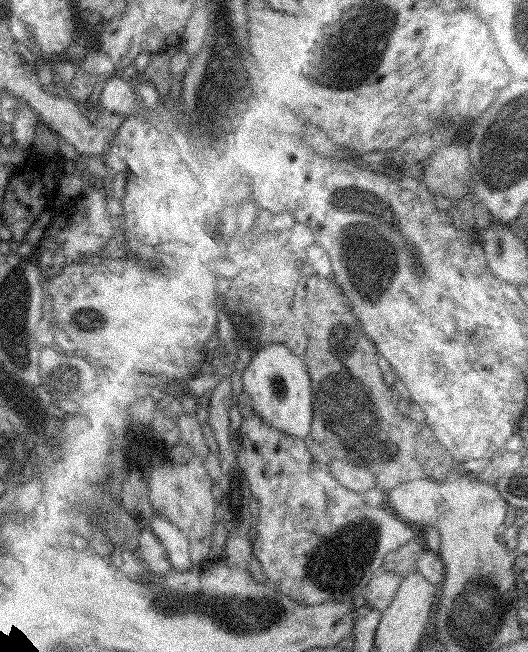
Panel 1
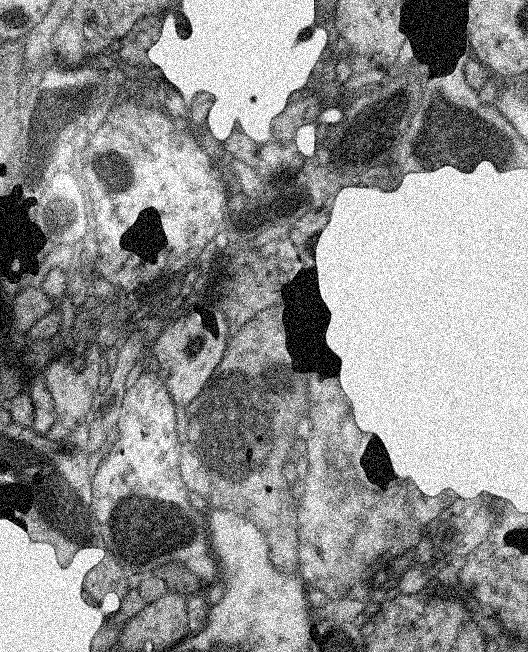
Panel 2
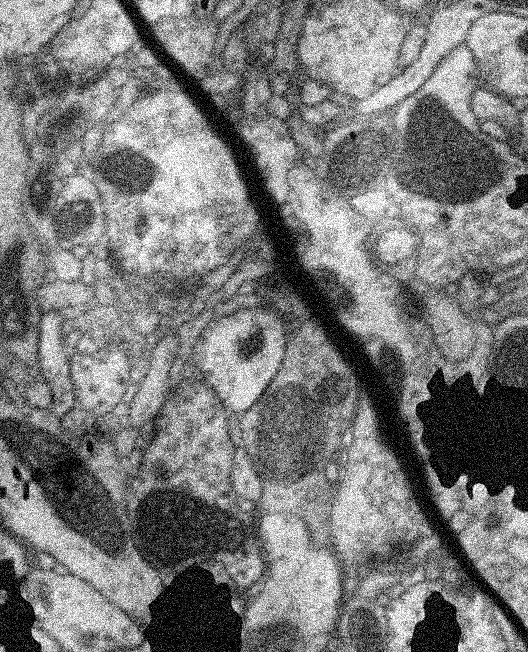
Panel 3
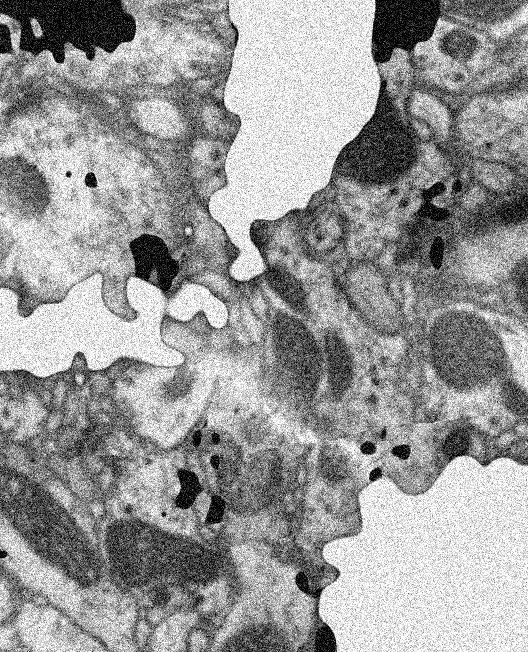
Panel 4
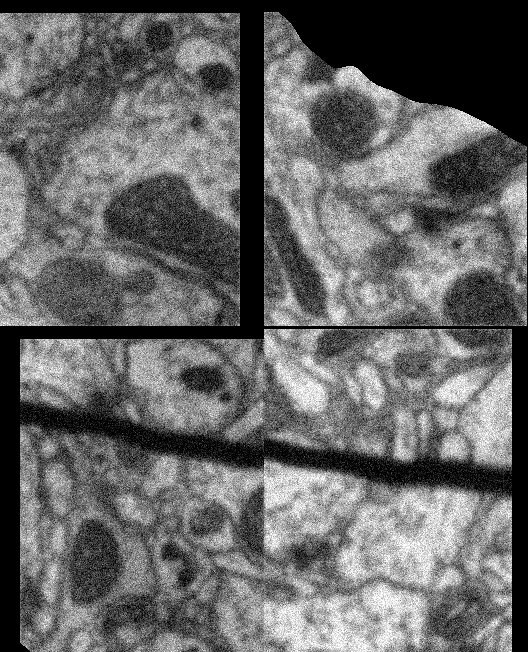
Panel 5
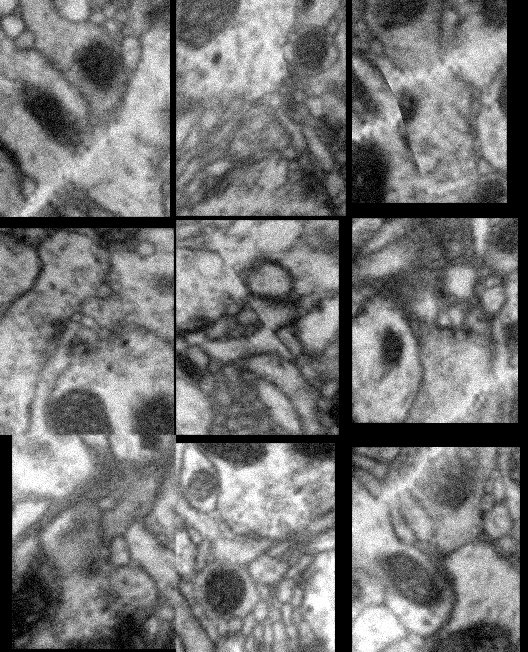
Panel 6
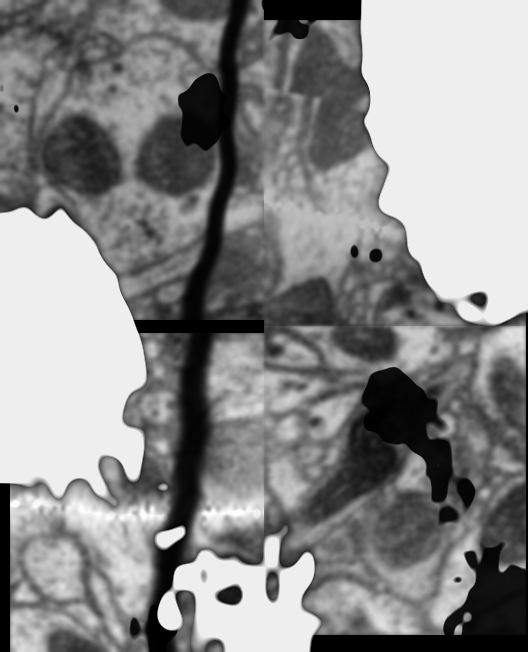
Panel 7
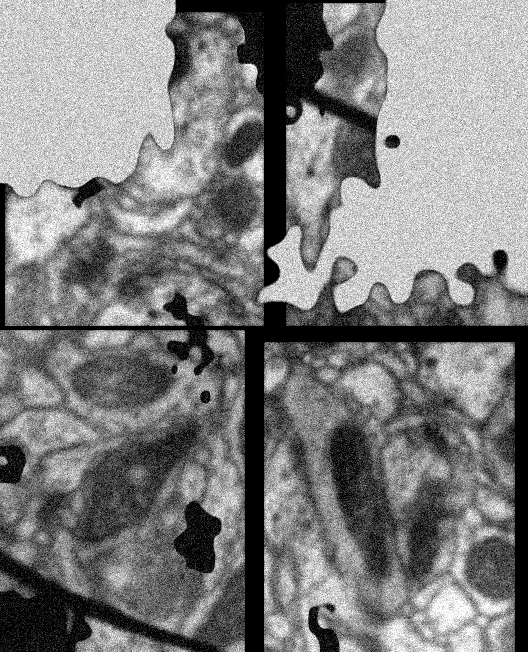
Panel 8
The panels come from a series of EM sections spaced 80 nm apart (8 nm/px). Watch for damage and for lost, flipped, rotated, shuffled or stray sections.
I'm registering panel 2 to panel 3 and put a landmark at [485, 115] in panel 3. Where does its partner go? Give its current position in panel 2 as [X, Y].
[479, 90]

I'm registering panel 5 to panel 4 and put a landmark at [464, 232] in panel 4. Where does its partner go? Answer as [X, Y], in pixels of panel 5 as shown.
[453, 176]

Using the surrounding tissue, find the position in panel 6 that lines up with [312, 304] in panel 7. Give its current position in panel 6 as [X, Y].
[494, 639]

